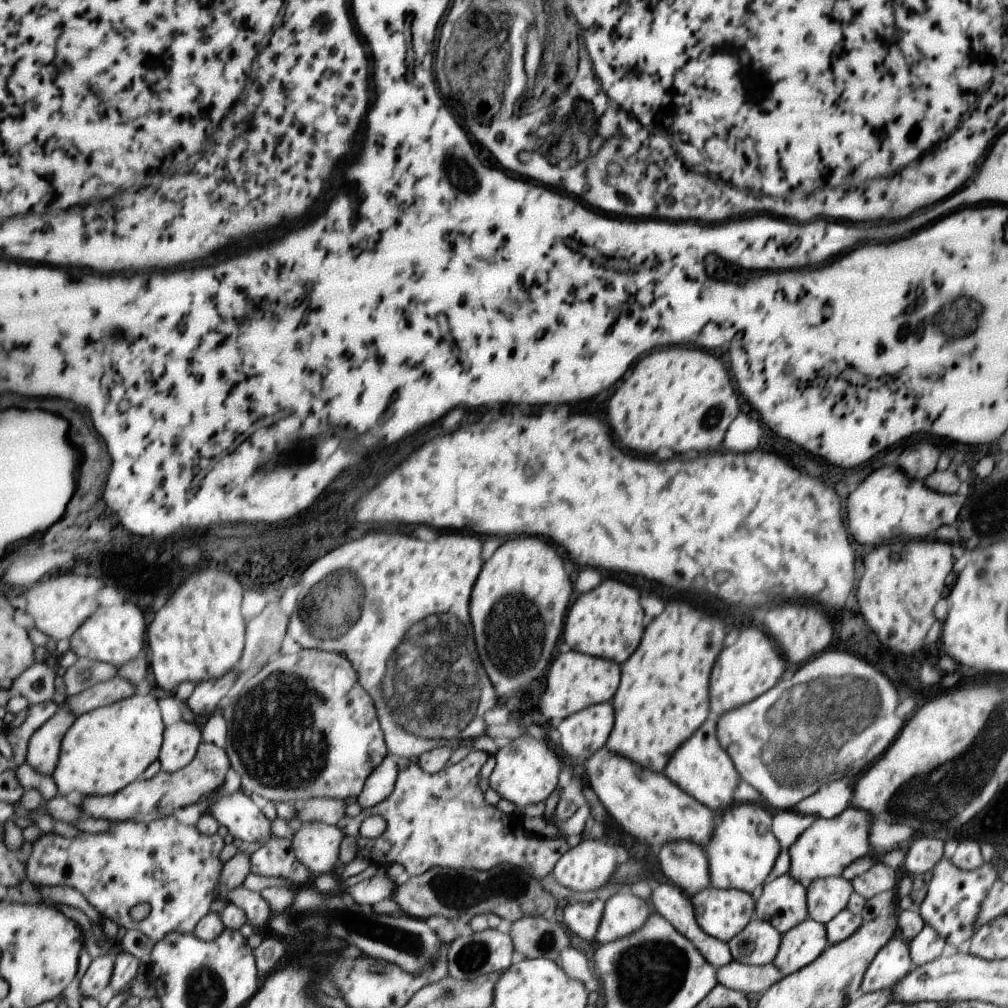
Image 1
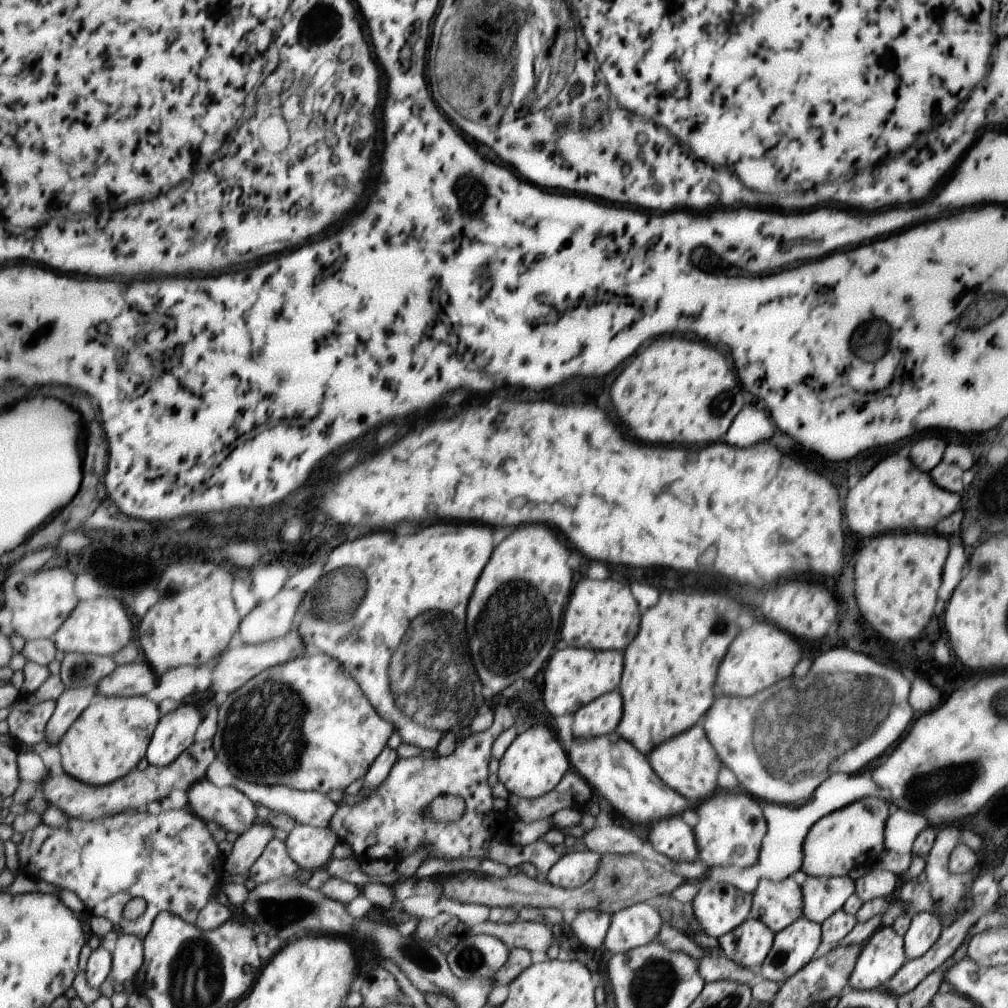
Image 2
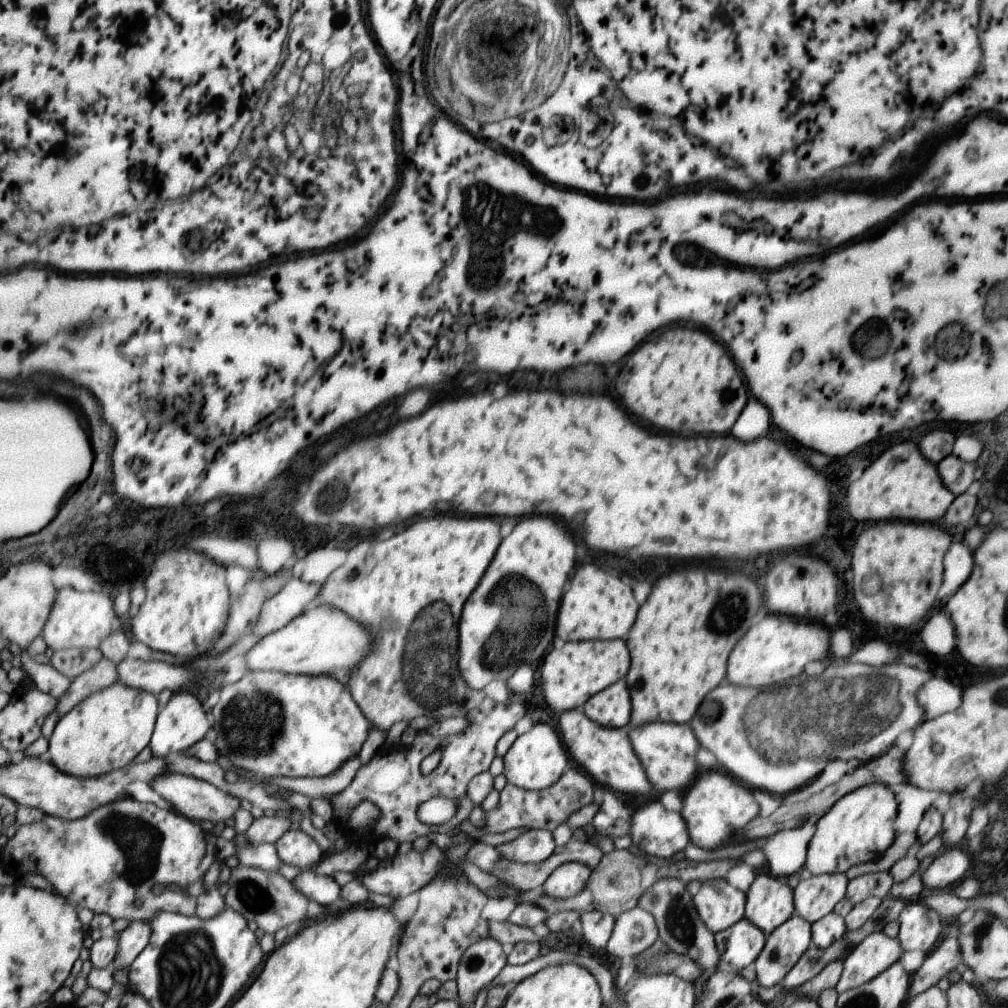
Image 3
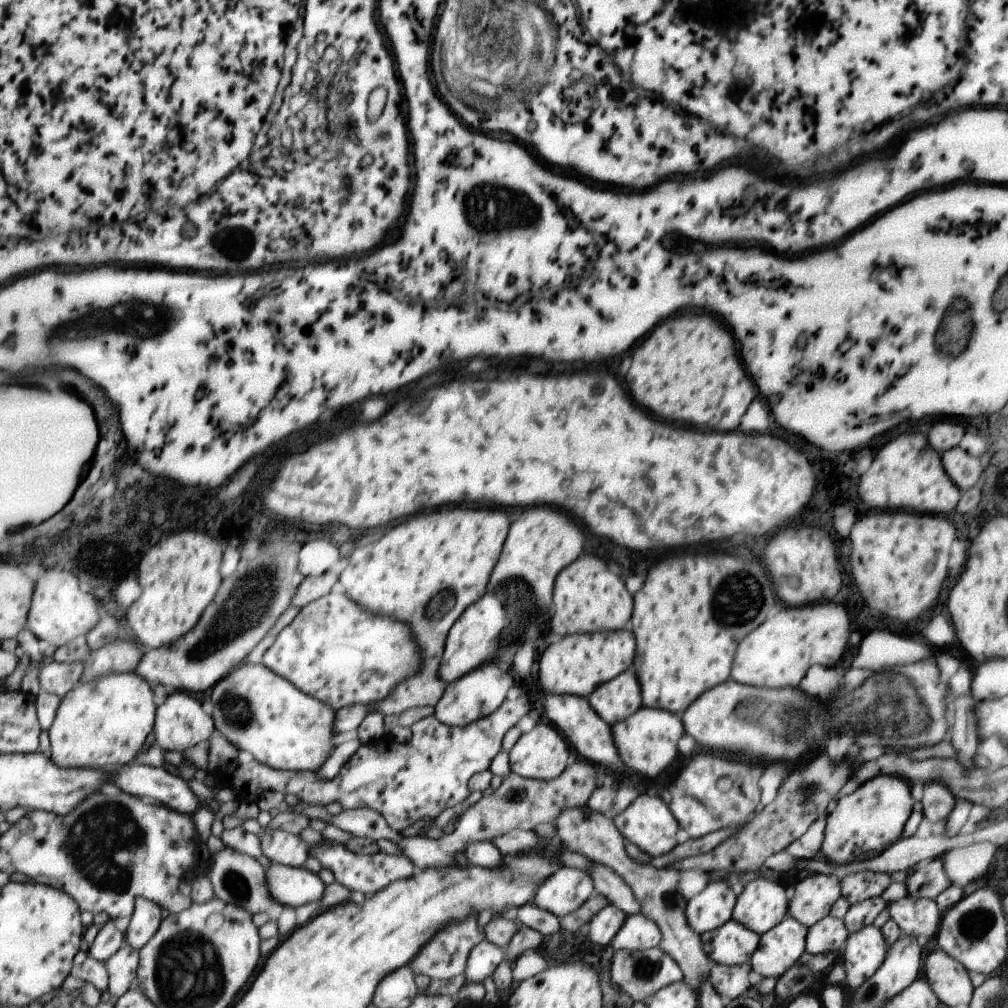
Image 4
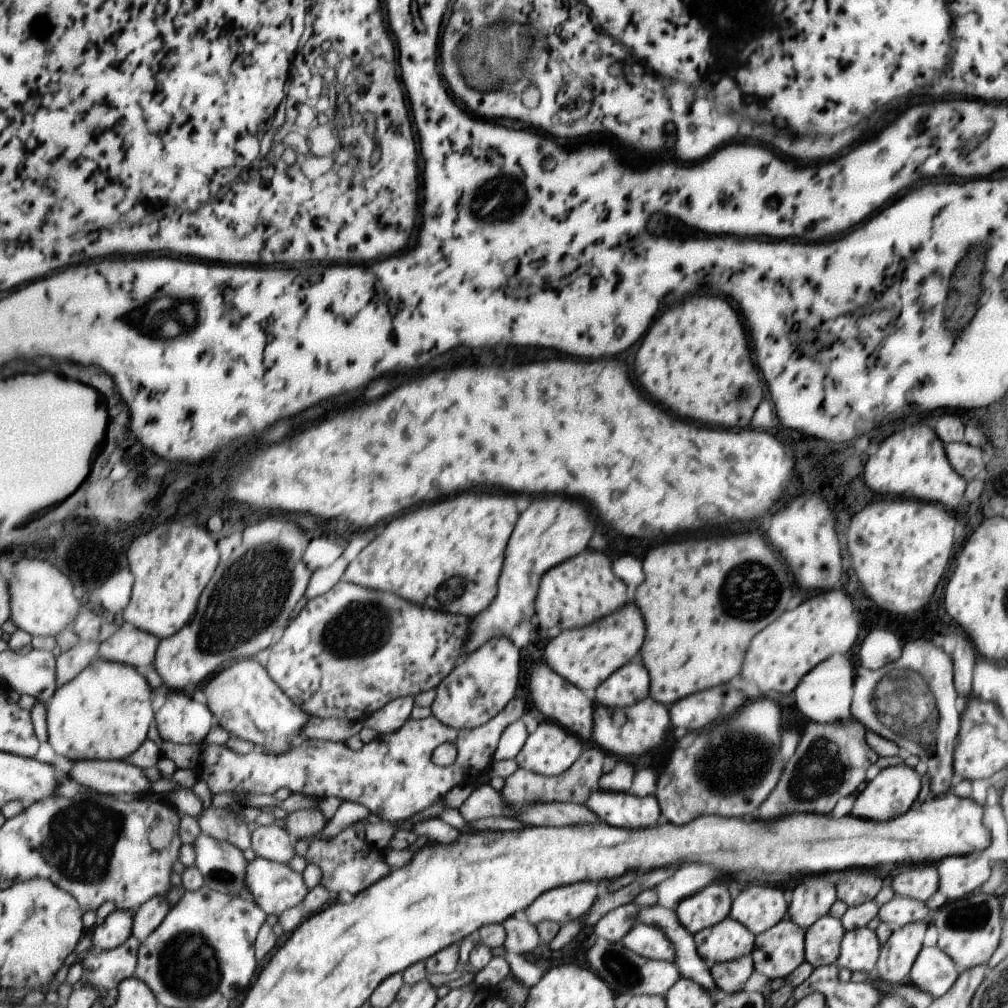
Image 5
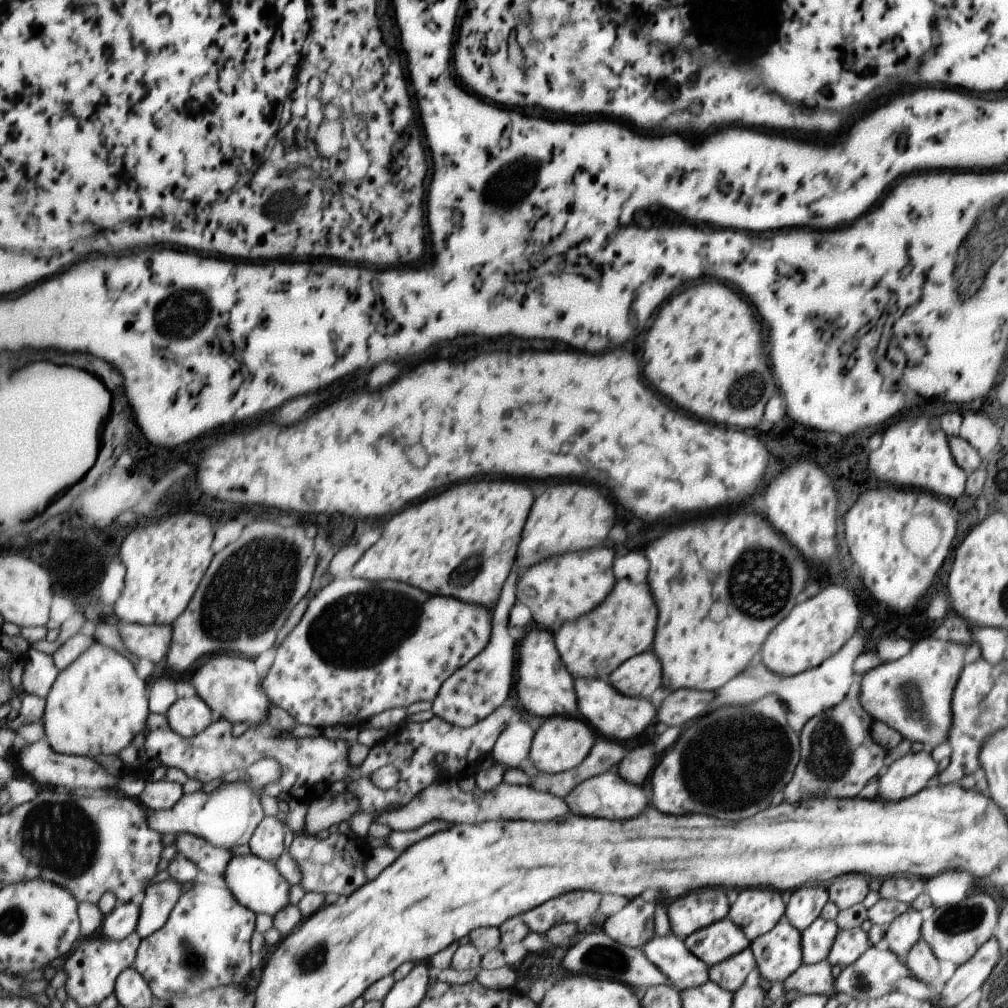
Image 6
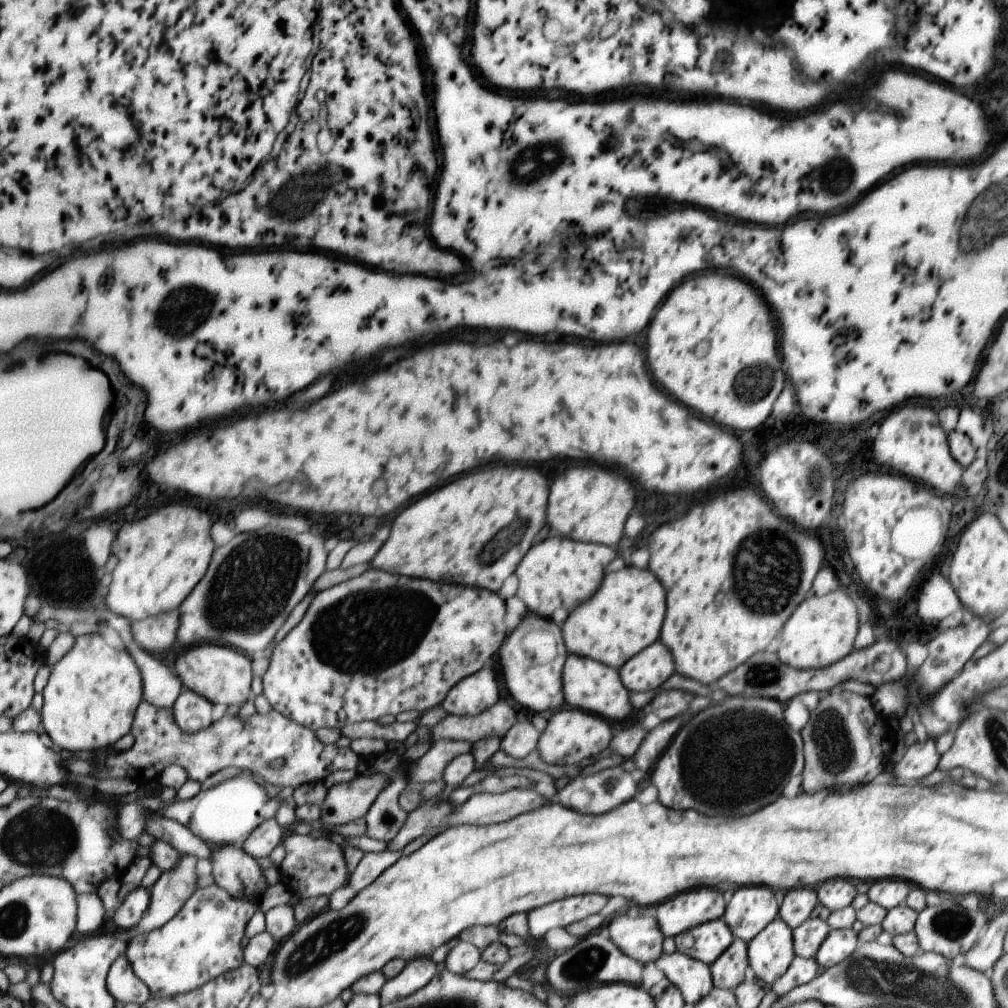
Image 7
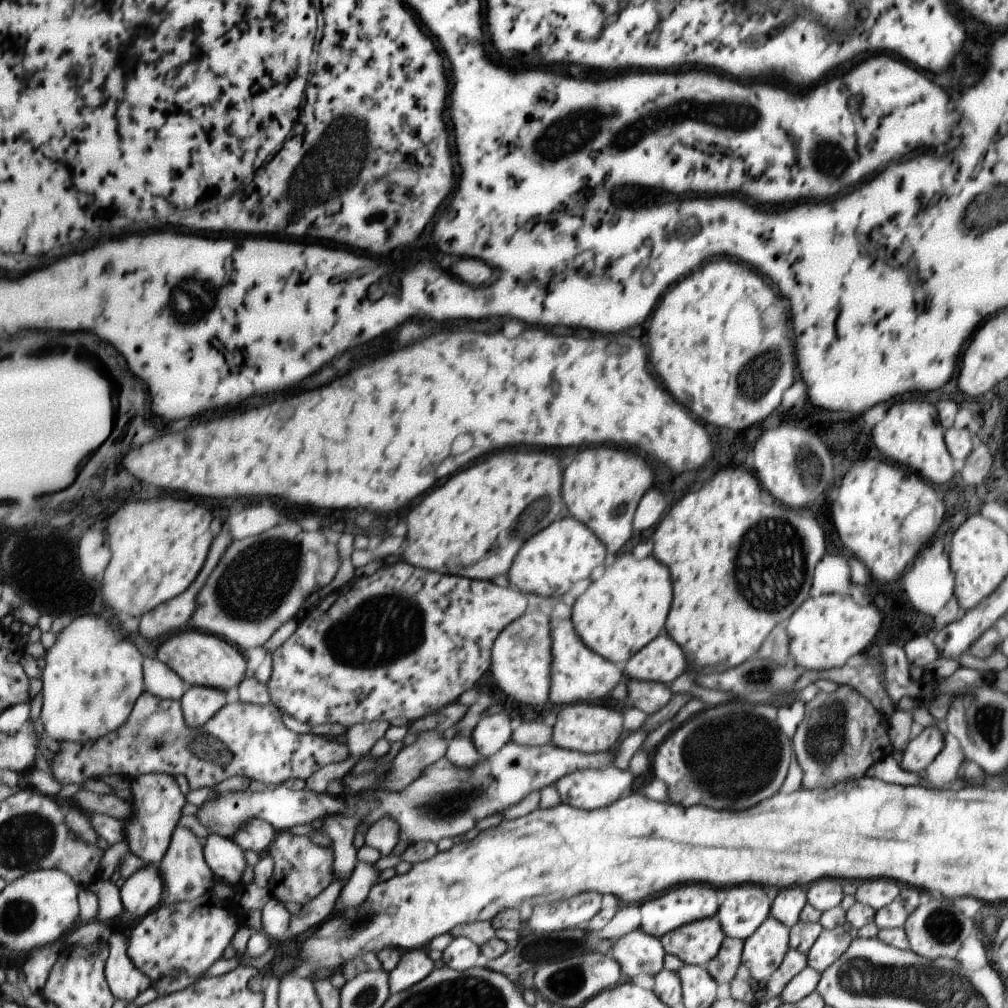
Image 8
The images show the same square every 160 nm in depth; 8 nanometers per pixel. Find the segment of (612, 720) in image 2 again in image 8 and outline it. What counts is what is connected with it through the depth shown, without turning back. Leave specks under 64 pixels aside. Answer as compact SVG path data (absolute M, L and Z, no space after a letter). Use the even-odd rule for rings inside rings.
M660 634L620 667L629 679L669 686L685 672L685 659L678 643L670 635Z

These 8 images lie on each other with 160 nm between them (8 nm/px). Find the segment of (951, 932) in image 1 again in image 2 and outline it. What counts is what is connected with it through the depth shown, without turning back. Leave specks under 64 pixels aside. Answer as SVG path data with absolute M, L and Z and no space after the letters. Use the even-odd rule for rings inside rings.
M945 826L937 832L931 845L924 872L930 886L930 895L936 902L941 927L946 927L956 918L956 912L964 908L964 896L970 894L970 886L976 876L975 871L964 875L952 875L948 871L949 852L959 840L959 830L955 826Z

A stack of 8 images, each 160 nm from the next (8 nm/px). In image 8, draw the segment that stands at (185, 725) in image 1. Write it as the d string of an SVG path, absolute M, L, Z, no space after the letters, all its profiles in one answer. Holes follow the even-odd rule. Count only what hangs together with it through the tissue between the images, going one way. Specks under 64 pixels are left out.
M189 686L181 700L182 711L189 726L203 726L227 704L227 689Z

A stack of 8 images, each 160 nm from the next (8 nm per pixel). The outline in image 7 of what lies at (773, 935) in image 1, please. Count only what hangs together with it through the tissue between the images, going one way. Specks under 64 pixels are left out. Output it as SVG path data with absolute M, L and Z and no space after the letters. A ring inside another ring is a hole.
M717 918L680 933L673 937L673 942L677 952L681 951L710 966L730 948L734 936L725 920Z

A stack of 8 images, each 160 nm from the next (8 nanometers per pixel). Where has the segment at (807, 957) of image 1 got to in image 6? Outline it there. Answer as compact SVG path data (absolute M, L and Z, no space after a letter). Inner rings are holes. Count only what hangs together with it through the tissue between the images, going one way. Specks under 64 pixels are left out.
M785 915L773 929L750 942L756 969L772 985L782 983L802 962L801 932L791 926Z

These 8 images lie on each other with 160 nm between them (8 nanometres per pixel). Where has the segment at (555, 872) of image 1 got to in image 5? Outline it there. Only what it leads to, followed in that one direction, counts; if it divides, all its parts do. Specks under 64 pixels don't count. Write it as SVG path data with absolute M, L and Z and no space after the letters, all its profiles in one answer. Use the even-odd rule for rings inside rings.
M591 882L571 884L563 888L549 890L531 906L531 910L525 910L525 916L532 925L539 925L543 920L547 922L565 925L573 918L579 918L587 912L587 908L595 902L597 888Z

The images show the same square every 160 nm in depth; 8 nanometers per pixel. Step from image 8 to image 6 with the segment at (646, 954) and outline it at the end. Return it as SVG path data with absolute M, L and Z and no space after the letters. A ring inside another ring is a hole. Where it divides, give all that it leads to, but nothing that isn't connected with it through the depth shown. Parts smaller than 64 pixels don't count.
M635 898L623 910L606 918L602 931L625 947L641 948L654 937L653 910L653 904Z

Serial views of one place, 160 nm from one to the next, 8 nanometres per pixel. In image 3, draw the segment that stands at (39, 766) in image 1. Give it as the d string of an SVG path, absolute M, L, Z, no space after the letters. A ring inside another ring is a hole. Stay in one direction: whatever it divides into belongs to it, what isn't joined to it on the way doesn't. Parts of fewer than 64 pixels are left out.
M103 657L102 661L73 680L68 691L58 700L57 710L60 712L60 718L71 709L77 708L88 696L106 689L119 680L118 664L110 658Z

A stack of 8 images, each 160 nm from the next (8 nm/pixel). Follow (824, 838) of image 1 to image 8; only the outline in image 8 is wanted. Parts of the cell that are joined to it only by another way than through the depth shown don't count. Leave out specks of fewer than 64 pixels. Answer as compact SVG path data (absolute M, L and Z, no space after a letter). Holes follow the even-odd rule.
M939 726L923 727L920 734L908 740L899 766L907 772L921 772L945 747L945 734Z

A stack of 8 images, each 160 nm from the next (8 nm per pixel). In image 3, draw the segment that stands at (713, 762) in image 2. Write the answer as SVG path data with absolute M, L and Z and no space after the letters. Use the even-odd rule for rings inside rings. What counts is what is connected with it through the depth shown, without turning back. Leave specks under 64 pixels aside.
M651 722L651 726L629 728L628 736L630 742L635 742L635 754L643 758L643 770L655 790L667 794L665 790L683 790L691 784L695 772L699 770L695 754L701 747L691 726Z

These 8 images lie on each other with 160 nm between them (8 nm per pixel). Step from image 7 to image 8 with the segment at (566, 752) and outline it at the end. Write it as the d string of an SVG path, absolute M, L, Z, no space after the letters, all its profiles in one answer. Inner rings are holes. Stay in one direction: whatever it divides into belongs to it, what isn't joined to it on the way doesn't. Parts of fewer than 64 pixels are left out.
M573 703L559 710L552 726L551 744L572 751L596 753L599 750L611 749L619 738L621 729L622 714L617 710L599 704Z

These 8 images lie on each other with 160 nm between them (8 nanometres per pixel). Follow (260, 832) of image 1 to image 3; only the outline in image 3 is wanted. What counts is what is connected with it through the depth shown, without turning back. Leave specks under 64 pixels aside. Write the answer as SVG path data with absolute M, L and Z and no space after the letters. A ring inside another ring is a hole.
M167 773L158 778L158 781L149 783L151 789L168 800L171 807L187 818L195 821L223 822L227 818L233 817L241 806L239 798L213 786L210 782L198 779L189 775L179 773Z

